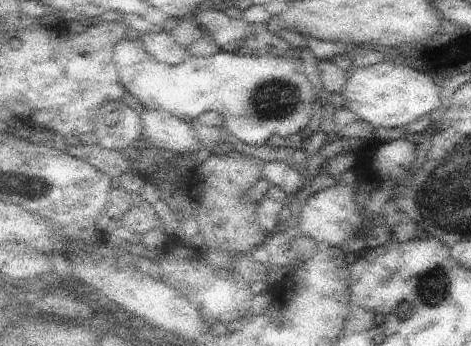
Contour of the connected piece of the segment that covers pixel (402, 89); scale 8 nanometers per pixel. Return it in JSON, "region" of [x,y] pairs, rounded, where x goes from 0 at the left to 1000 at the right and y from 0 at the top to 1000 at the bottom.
{"region":[[[817,171],[781,194],[747,188],[739,199],[737,243],[722,266],[737,303],[769,350],[792,370],[868,364],[894,335],[928,318],[941,301],[926,237],[877,191]]]}

